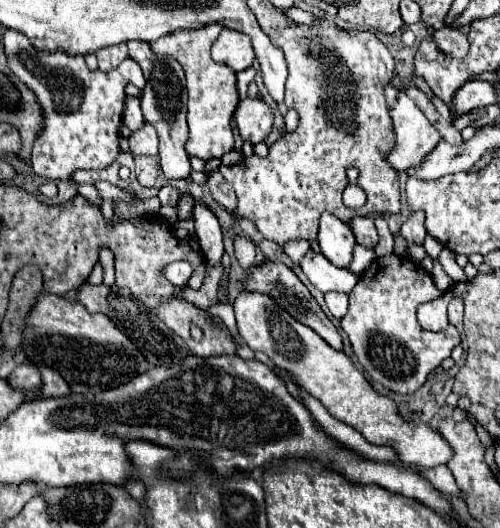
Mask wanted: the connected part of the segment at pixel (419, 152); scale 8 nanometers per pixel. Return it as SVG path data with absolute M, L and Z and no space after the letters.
M386 85L384 93L386 93L386 103L388 103L388 109L390 109L390 115L394 121L394 129L396 129L396 145L394 145L392 153L388 155L388 161L394 165L394 169L406 171L406 169L412 169L414 165L420 165L426 159L426 155L438 145L438 141L442 137L404 91L394 89L392 85Z

